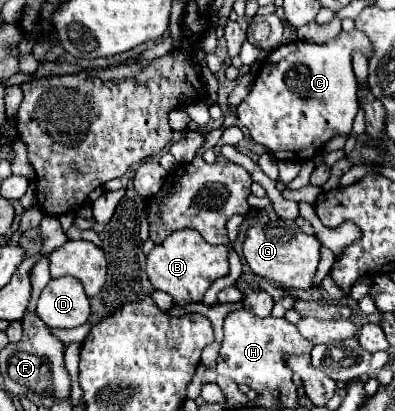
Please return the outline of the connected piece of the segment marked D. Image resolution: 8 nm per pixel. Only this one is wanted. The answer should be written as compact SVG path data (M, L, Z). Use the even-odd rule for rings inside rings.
M70 275L50 279L40 293L36 315L50 327L72 329L84 325L90 317L90 303L82 283Z

